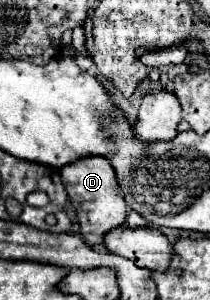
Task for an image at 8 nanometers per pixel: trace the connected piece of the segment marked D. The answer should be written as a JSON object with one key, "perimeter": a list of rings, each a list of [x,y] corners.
{"perimeter":[[[88,157],[76,163],[70,163],[68,167],[60,169],[62,175],[62,183],[68,191],[68,197],[74,205],[82,205],[76,207],[76,217],[80,223],[80,235],[82,239],[90,245],[90,247],[98,247],[104,241],[104,235],[110,229],[122,227],[126,221],[126,213],[128,213],[128,205],[120,195],[118,183],[116,183],[116,175],[112,165],[108,163],[108,159],[102,157]]]}

